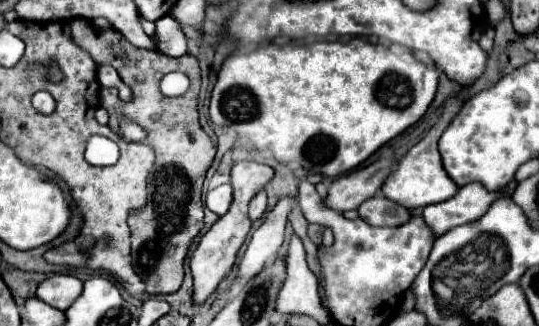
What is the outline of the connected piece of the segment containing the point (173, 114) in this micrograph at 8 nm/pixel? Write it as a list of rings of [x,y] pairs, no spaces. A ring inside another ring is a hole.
[[[83,18],[71,20],[71,38],[77,46],[83,46],[85,52],[89,52],[89,56],[93,56],[97,66],[101,64],[113,66],[119,72],[121,80],[129,84],[133,90],[133,100],[127,104],[117,98],[115,88],[101,88],[99,98],[101,98],[101,106],[109,112],[109,128],[115,134],[121,136],[119,120],[129,118],[131,122],[139,124],[147,132],[147,138],[143,142],[153,146],[157,154],[155,164],[147,178],[147,192],[149,192],[147,210],[141,210],[129,218],[131,248],[133,248],[131,256],[133,256],[133,268],[145,282],[147,294],[173,294],[179,290],[183,282],[183,262],[189,252],[189,246],[203,228],[201,186],[215,158],[215,144],[203,132],[197,120],[199,118],[197,94],[201,86],[199,64],[191,54],[185,54],[181,58],[171,58],[157,50],[139,50],[131,46],[121,32],[113,28],[99,30]],[[111,44],[123,46],[123,50],[127,52],[127,60],[115,58],[109,52]],[[175,70],[187,72],[187,76],[191,78],[191,86],[179,98],[165,98],[159,90],[161,76]]]

